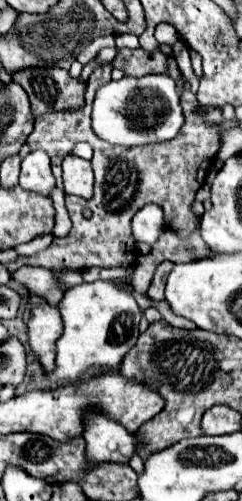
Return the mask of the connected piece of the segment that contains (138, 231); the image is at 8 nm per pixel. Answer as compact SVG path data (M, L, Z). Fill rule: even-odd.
M149 204L143 210L139 210L133 217L133 237L136 242L155 244L165 228L163 216L157 206Z

